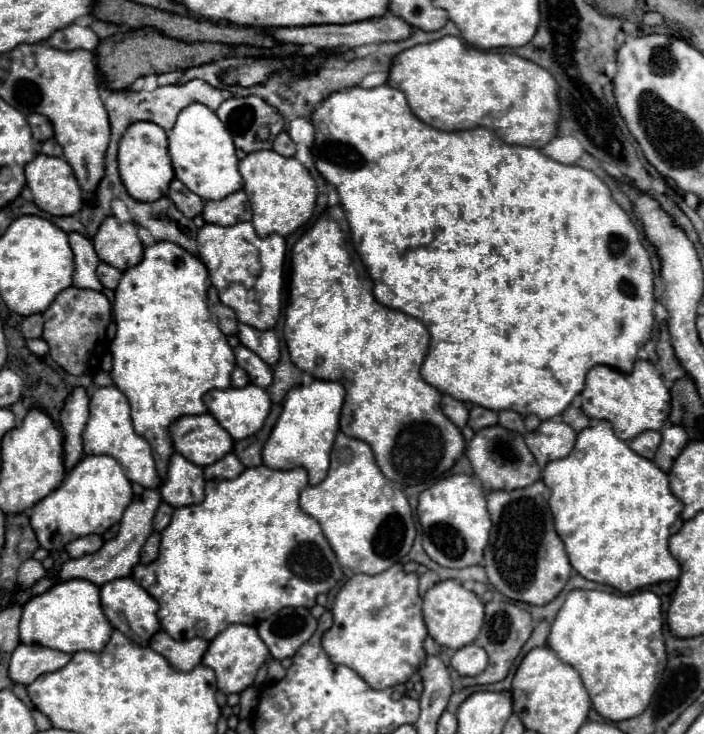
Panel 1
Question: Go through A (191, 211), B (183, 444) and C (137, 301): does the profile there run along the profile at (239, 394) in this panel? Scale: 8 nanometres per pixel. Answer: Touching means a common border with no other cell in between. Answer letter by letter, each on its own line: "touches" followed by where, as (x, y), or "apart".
A: apart
B: touches (221, 425)
C: touches (209, 391)

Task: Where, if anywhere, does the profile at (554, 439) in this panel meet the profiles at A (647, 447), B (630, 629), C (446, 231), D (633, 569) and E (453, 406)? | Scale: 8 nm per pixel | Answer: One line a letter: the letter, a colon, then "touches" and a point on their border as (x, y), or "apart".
A: apart
B: apart
C: touches (550, 418)
D: touches (566, 456)
E: apart

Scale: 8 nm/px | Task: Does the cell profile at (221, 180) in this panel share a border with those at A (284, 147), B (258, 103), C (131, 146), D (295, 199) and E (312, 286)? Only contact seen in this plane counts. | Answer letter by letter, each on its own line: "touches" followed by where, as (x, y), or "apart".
A: apart
B: touches (227, 129)
C: touches (171, 164)
D: touches (240, 172)
E: apart

